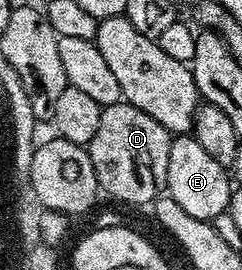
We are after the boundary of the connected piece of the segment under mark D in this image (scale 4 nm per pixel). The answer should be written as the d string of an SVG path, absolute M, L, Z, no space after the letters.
M122 99L116 105L104 106L95 139L91 139L87 146L98 186L104 192L106 189L117 201L152 206L165 189L170 140L168 129L151 119L147 111L139 111L139 107L130 105L128 101Z

